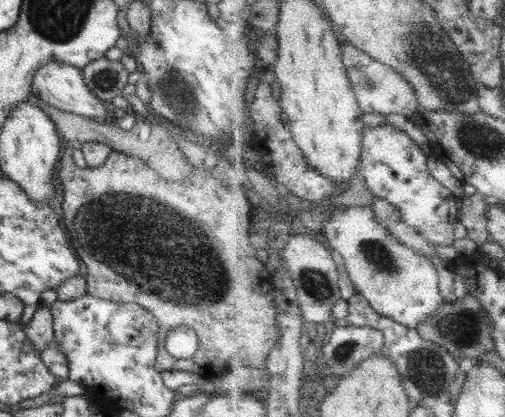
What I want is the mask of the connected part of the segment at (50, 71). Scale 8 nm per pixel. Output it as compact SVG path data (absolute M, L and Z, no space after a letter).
M46 61L42 63L34 71L31 93L40 100L46 102L47 105L54 107L56 110L64 111L66 114L73 114L80 117L86 117L97 121L103 121L106 113L104 102L100 102L98 98L86 89L82 80L80 70L71 67L70 65L62 64L56 61Z

